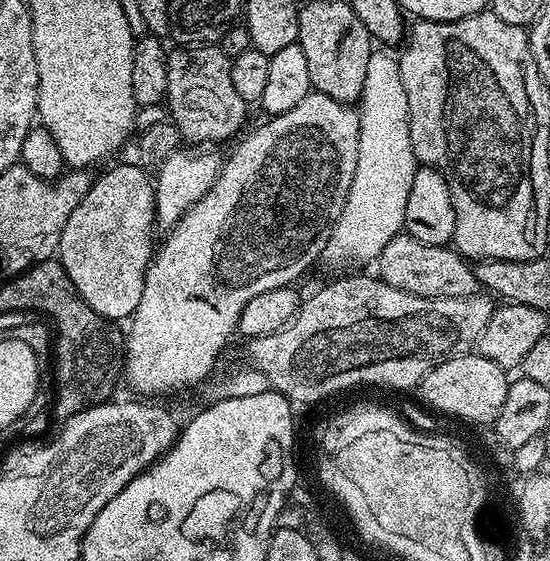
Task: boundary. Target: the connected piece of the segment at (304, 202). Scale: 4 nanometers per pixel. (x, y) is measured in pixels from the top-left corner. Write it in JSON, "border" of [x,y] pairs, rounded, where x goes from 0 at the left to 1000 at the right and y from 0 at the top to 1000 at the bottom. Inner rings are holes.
{"border":[[[564,160],[551,182],[542,182],[533,194],[505,207],[491,207],[462,232],[455,242],[440,241],[429,251],[431,266],[415,280],[407,280],[402,307],[391,324],[355,367],[347,367],[333,389],[315,406],[305,408],[300,430],[291,430],[271,467],[271,480],[260,503],[260,531],[253,531],[253,545],[233,572],[231,604],[227,613],[227,642],[224,640],[224,670],[249,699],[258,699],[264,709],[293,709],[298,699],[329,699],[349,684],[358,684],[393,649],[402,626],[416,613],[416,604],[431,592],[431,576],[442,560],[442,545],[464,531],[464,524],[478,524],[478,517],[524,513],[569,469],[585,462],[598,421],[605,415],[609,396],[624,374],[624,360],[638,339],[638,317],[645,317],[645,289],[653,282],[653,198],[640,185],[625,185],[585,164]]]}

